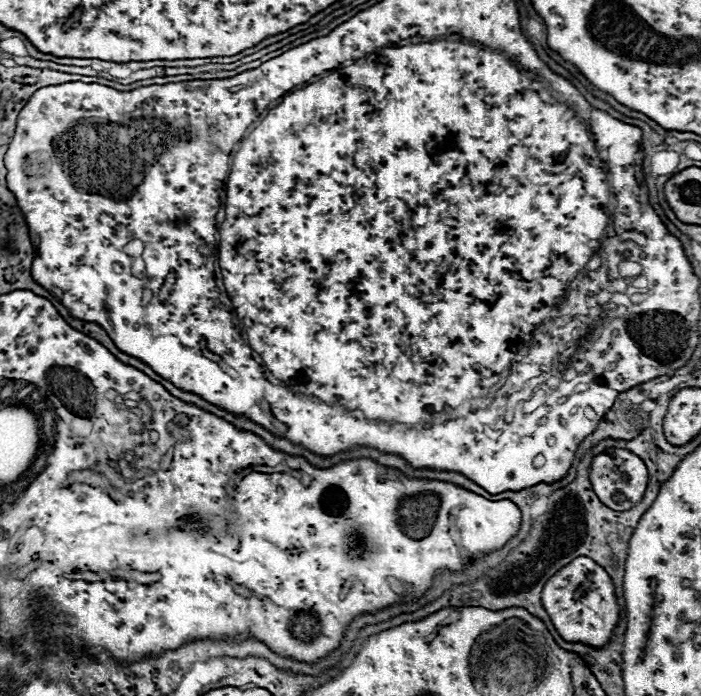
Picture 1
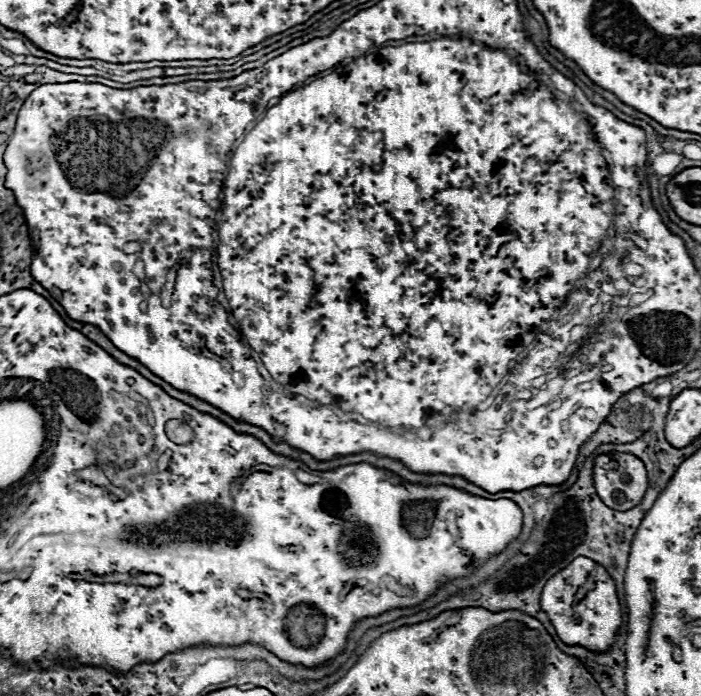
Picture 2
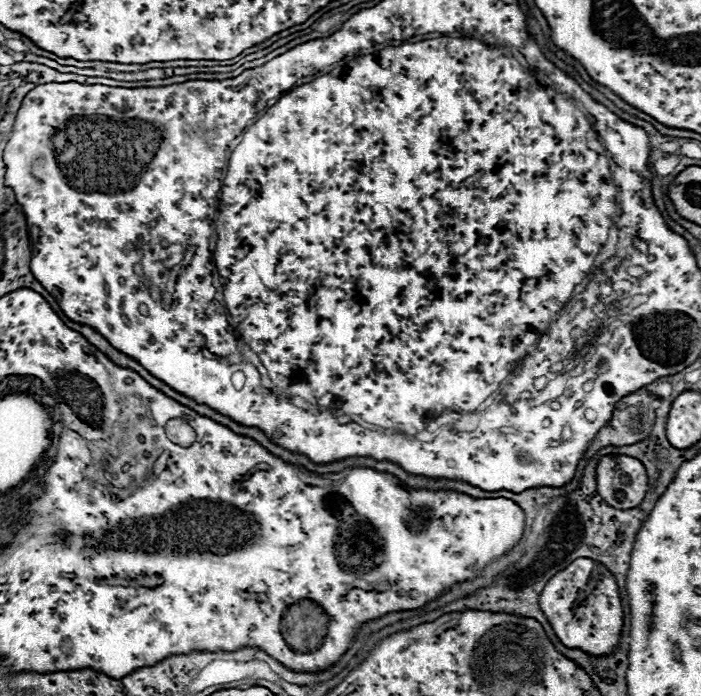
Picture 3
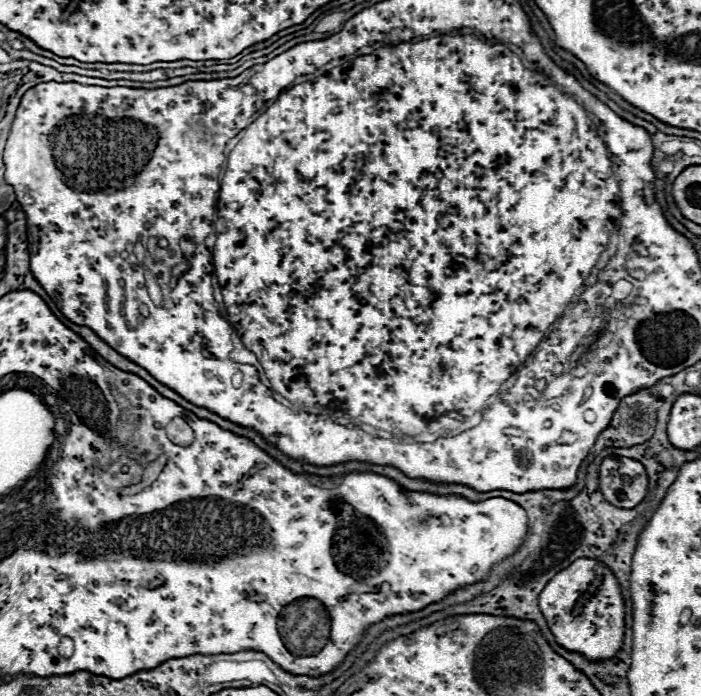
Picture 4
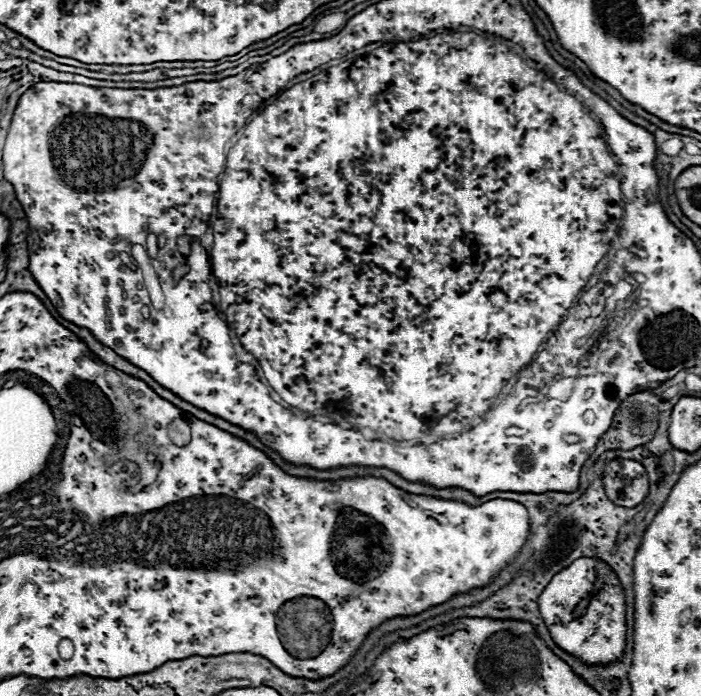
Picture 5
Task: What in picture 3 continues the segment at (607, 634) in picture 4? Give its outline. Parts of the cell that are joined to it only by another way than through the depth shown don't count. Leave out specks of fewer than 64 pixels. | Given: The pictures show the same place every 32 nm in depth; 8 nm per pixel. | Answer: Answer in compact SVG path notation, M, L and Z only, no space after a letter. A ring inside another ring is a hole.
M578 558L568 568L554 574L540 594L540 608L560 642L568 648L580 648L592 656L606 656L618 646L624 624L618 586L614 576L590 558Z

